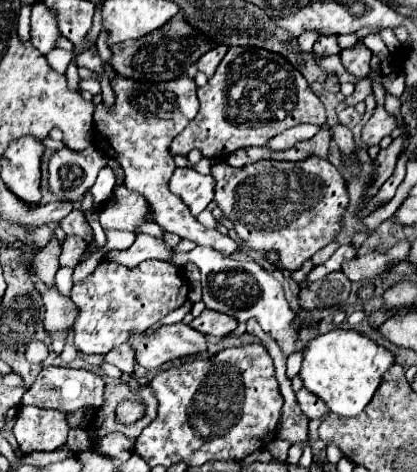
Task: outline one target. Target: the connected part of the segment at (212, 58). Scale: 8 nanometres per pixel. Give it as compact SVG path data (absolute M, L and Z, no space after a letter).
M217 45L217 47L209 49L209 51L207 51L195 65L197 65L199 71L203 71L207 77L211 77L211 75L215 73L217 65L221 63L221 59L223 59L225 53L227 53L227 47L225 47L225 45Z

